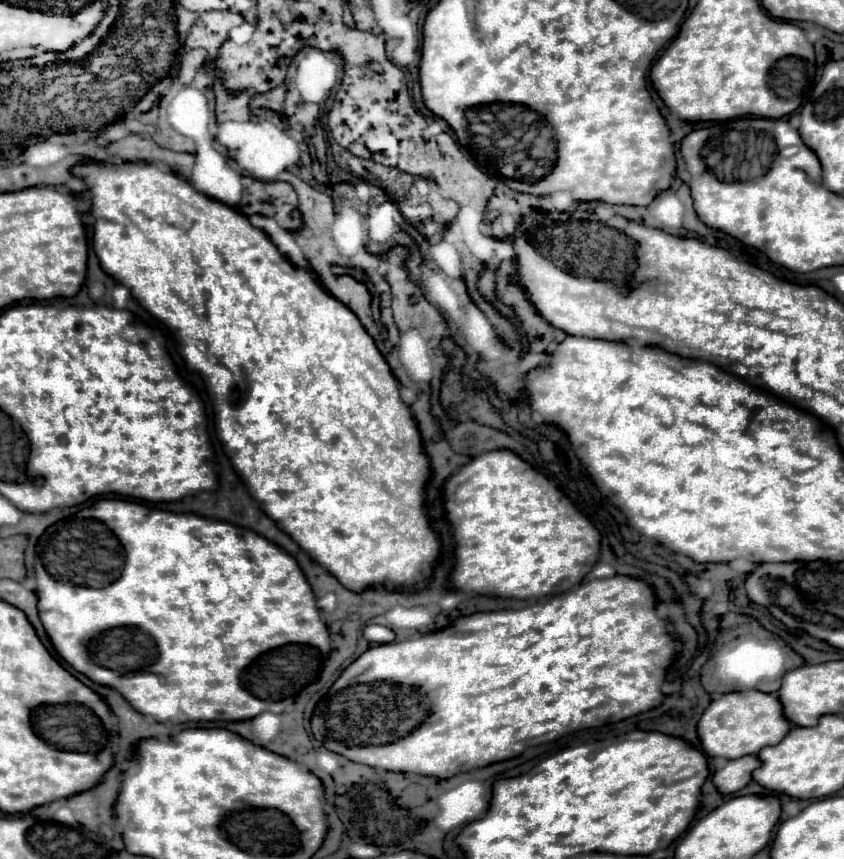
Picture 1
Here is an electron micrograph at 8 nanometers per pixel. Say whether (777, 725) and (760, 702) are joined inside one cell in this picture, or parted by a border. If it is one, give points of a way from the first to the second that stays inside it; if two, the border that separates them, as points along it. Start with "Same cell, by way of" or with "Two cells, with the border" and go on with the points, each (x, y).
Same cell, by way of (773, 717)

